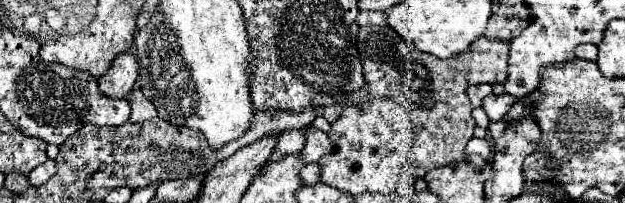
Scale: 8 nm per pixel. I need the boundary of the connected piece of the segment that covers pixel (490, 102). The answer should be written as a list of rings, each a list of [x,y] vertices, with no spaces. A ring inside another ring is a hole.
[[[491,94],[491,96],[487,96],[487,98],[483,100],[483,110],[487,112],[489,120],[495,122],[495,120],[503,118],[503,114],[507,114],[507,110],[511,108],[511,104],[513,104],[515,100],[517,100],[517,98],[511,96],[511,94],[501,94],[501,96]]]

